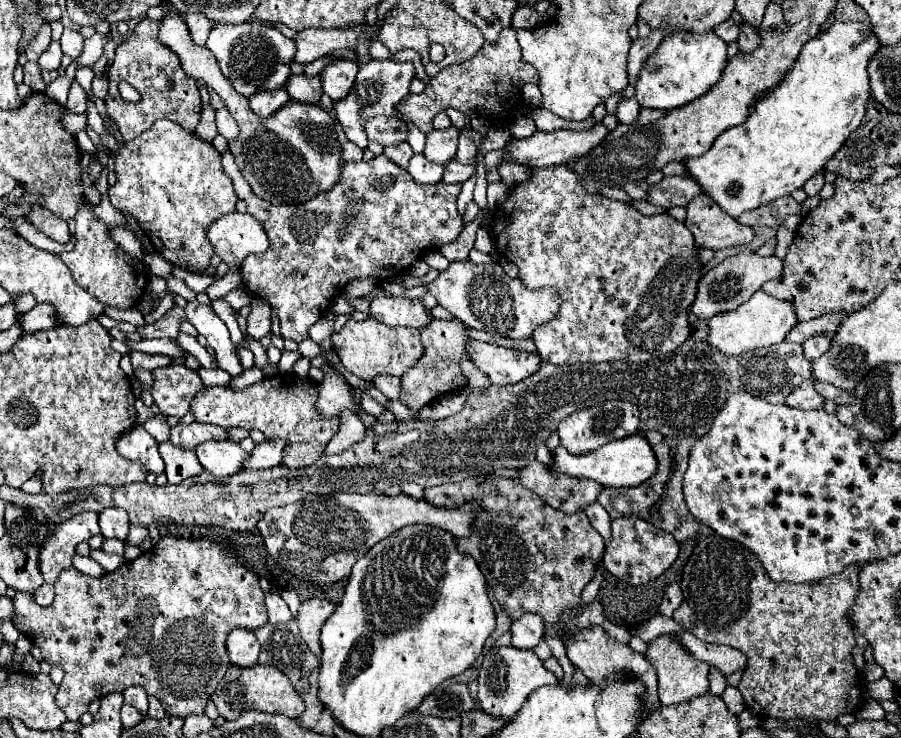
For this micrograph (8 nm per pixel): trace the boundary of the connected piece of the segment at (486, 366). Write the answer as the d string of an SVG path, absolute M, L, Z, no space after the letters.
M476 340L468 344L468 354L470 360L490 376L492 384L516 384L534 374L542 364L536 352L502 348Z

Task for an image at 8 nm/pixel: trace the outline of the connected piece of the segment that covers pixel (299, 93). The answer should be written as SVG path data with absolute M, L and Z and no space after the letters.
M320 74L316 76L292 76L292 80L288 80L286 92L290 94L290 100L294 102L304 102L304 104L318 104L322 98L322 84L320 84Z

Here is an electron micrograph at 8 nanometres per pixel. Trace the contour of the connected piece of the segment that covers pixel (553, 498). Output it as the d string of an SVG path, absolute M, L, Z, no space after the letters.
M534 460L528 468L522 468L518 480L528 490L536 492L548 506L568 514L594 504L602 492L600 484L594 484L588 478L556 474L538 460Z

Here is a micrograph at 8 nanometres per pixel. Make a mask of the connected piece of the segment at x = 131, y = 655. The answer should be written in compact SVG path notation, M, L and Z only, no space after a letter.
M164 536L164 538L160 538L158 546L146 550L140 558L136 558L132 562L124 562L118 570L106 572L100 578L86 576L86 574L78 572L76 568L64 570L64 572L60 572L54 588L56 588L56 598L54 598L54 604L48 608L38 606L34 602L34 598L28 596L28 592L16 592L16 596L12 598L14 626L20 634L28 636L32 640L32 644L36 644L42 650L42 656L48 664L62 666L64 680L60 682L60 690L56 694L56 704L64 710L68 720L78 720L88 710L88 704L92 700L102 698L110 692L124 692L128 686L136 686L136 684L144 686L148 694L156 696L162 702L166 714L180 716L180 718L184 718L188 714L202 714L210 694L216 690L218 682L222 680L224 672L230 666L228 650L224 648L224 640L226 640L228 632L232 632L234 628L260 628L268 622L268 614L266 614L266 606L264 606L264 592L258 584L258 576L254 572L246 572L246 568L236 562L236 556L228 556L228 552L224 552L224 548L220 548L220 544L212 544L210 540L184 540L184 538Z

